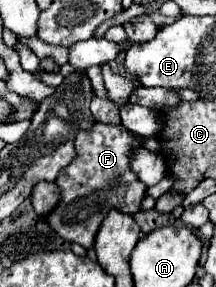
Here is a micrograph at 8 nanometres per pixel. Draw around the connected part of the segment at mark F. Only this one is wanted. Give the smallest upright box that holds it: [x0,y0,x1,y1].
[46,123,148,249]

